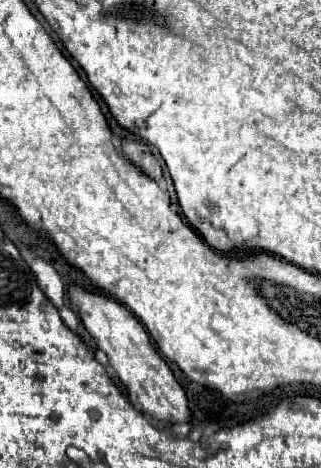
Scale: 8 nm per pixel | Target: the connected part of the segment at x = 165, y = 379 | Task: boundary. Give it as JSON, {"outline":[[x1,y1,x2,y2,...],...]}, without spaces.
{"outline":[[69,286,69,298,77,306,79,316,89,334,97,340,97,346,107,354,109,364,117,372,121,384,127,388,129,402,159,422,163,420,169,424,189,422,191,420,189,400,181,384,175,380,167,362,153,348,151,338,147,336,139,320,125,306,121,306,113,298,103,296,101,292,89,292,79,286]]}

